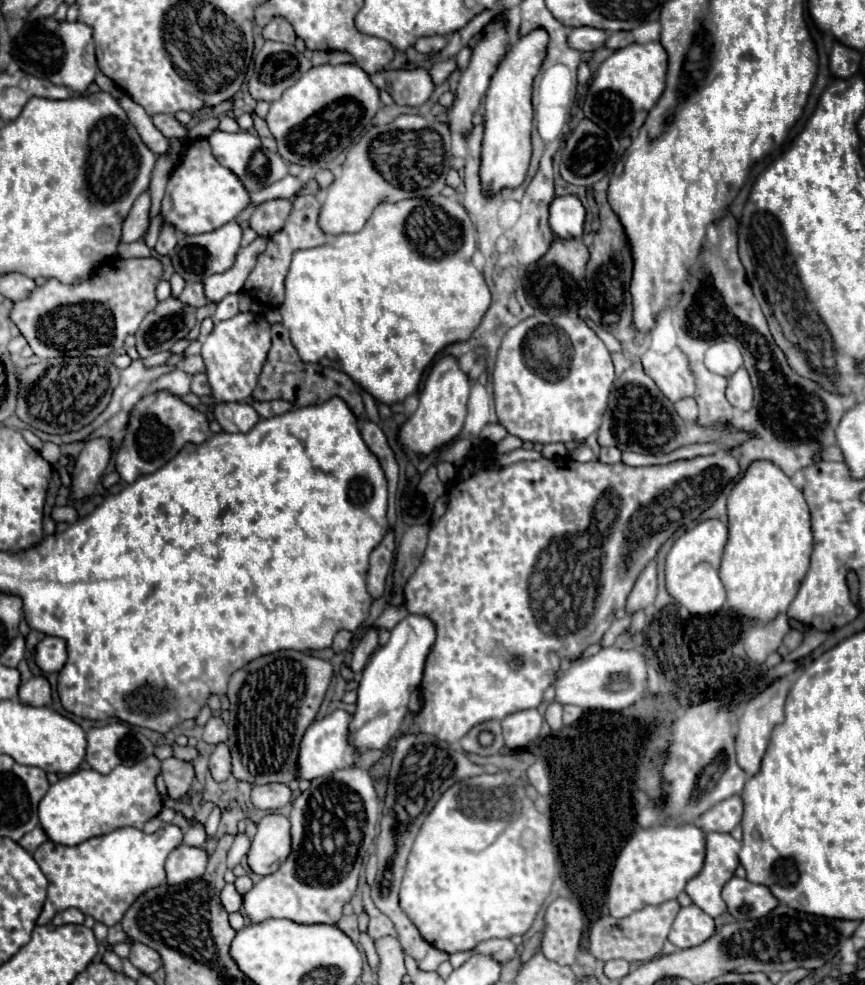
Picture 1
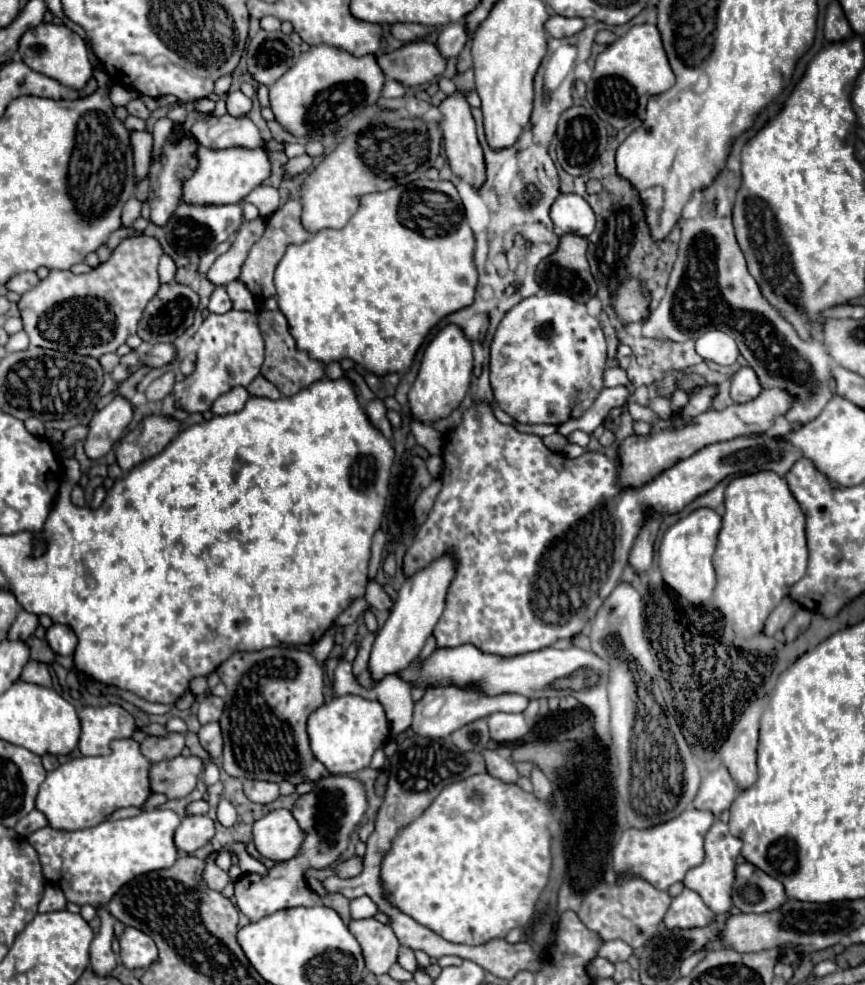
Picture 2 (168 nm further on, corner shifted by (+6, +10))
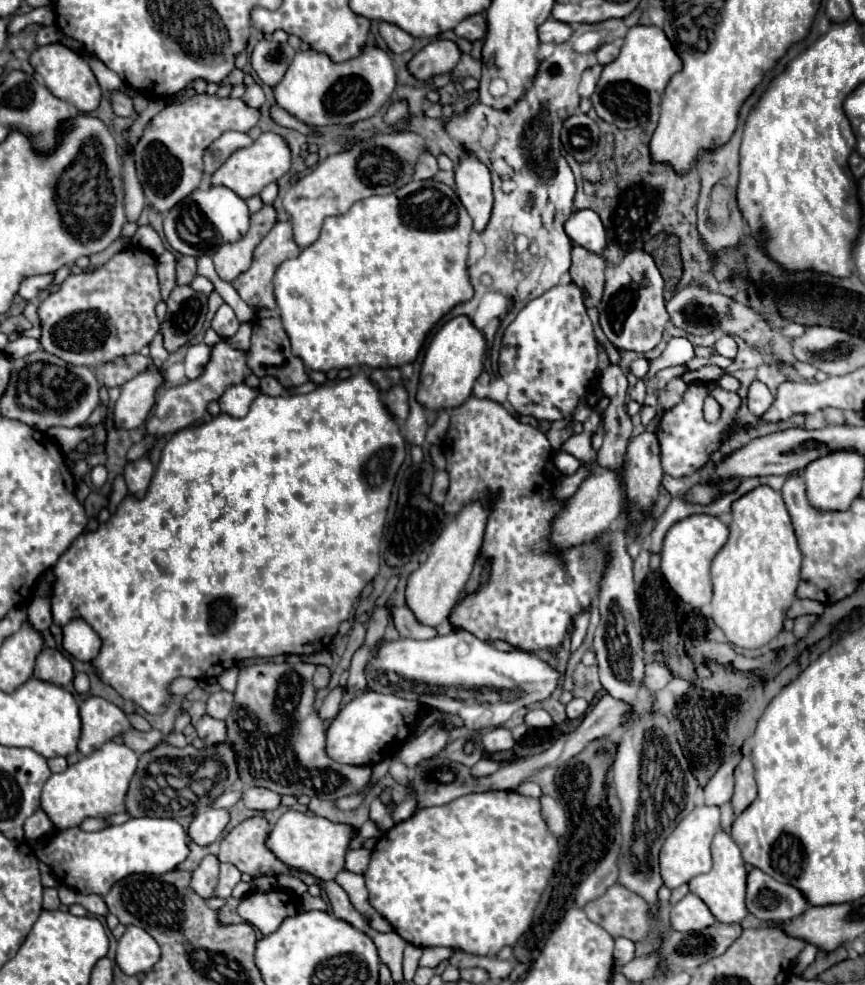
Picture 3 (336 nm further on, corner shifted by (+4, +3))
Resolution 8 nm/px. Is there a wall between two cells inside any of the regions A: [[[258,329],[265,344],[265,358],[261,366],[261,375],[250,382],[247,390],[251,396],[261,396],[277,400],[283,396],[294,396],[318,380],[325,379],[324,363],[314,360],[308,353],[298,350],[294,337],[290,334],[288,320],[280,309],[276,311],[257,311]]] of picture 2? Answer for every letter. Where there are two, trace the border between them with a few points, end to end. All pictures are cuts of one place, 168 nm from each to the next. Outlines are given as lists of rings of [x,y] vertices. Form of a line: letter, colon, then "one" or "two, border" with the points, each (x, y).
A: two, border (261, 375), (272, 384), (281, 394)

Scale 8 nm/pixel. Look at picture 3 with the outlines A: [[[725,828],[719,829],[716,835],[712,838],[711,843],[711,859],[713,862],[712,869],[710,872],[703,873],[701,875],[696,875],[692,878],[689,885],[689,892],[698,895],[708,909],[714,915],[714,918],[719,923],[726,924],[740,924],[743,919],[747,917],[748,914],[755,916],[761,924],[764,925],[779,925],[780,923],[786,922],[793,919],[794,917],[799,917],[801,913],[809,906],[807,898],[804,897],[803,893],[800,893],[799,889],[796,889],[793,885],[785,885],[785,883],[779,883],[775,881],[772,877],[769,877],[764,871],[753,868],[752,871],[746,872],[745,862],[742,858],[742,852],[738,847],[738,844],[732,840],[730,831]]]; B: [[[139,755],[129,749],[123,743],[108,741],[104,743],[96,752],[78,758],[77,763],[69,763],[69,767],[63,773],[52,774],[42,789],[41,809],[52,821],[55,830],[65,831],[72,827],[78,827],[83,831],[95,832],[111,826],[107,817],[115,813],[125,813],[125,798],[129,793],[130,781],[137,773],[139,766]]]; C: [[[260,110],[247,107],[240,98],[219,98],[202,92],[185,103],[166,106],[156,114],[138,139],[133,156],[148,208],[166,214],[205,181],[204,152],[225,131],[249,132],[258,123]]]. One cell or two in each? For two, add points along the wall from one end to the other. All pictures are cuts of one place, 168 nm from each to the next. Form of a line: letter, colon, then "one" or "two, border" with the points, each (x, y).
A: two, border (747, 873), (744, 903), (749, 913)
B: two, border (106, 818), (88, 817), (79, 825)
C: one

